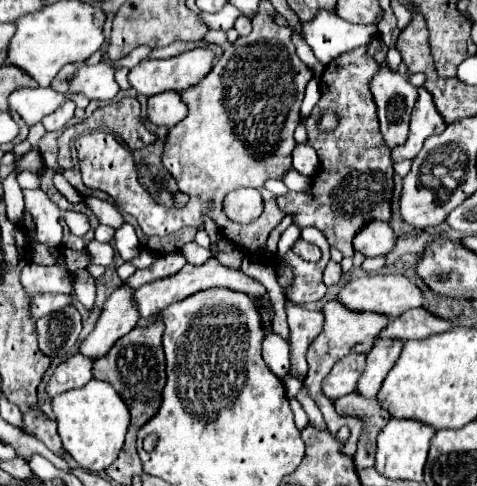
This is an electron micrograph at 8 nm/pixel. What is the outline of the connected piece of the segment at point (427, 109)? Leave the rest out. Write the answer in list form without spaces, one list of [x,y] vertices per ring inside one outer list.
[[[418,88],[418,92],[420,92],[420,96],[418,96],[418,102],[412,112],[408,138],[404,144],[400,144],[392,150],[392,162],[412,160],[420,152],[420,148],[428,136],[440,134],[446,130],[446,122],[438,114],[430,92],[426,88]]]

